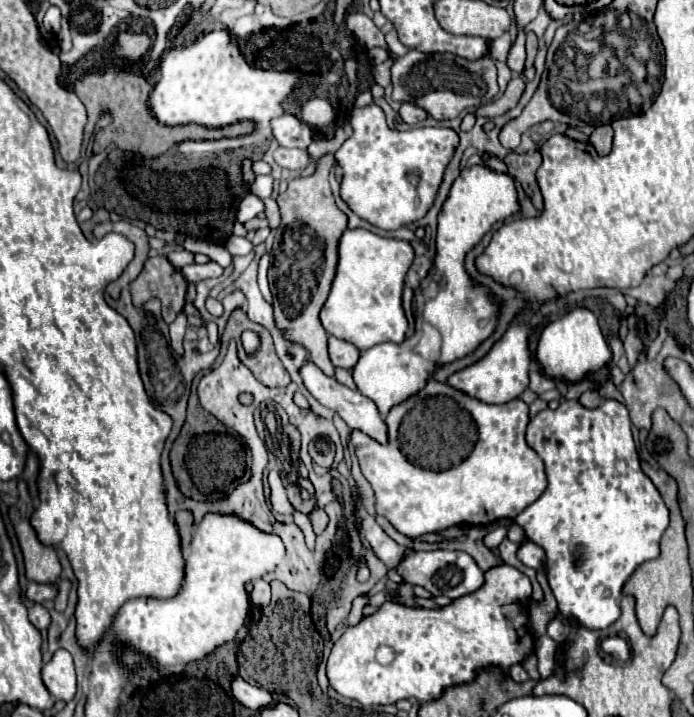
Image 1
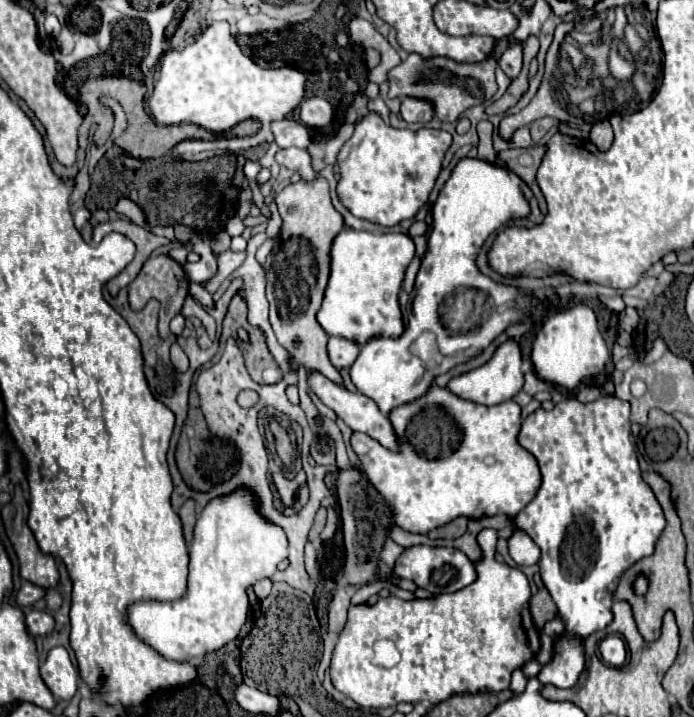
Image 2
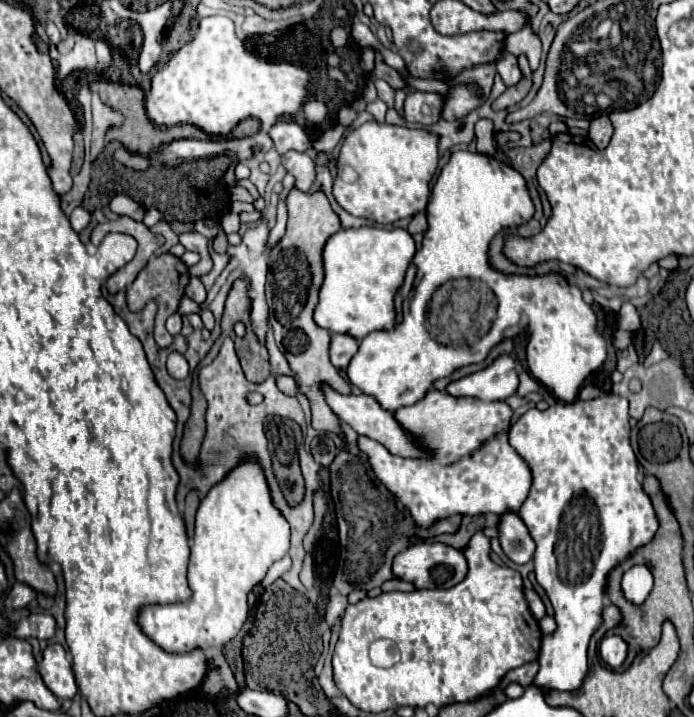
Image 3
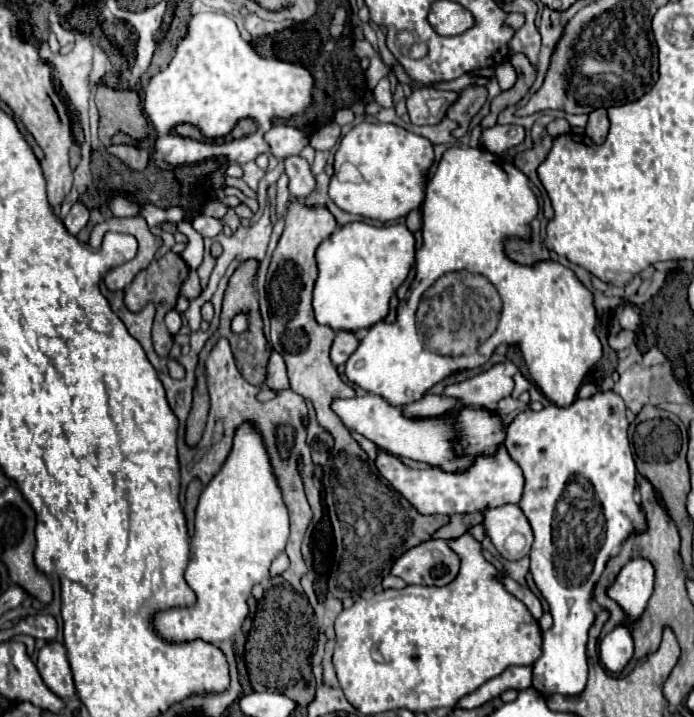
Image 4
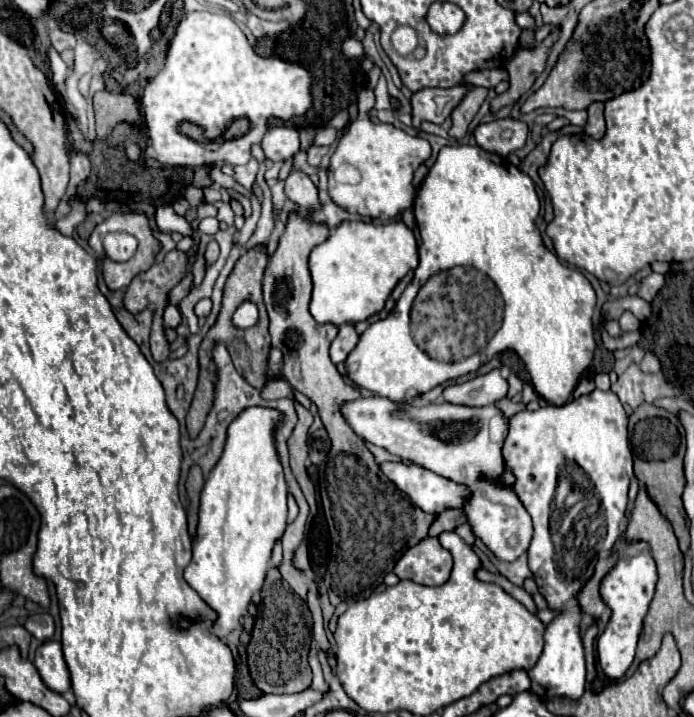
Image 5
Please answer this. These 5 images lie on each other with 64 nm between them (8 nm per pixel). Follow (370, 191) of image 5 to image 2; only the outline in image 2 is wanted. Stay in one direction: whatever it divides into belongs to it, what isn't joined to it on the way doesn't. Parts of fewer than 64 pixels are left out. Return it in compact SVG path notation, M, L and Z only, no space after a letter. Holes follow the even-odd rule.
M374 112L366 114L364 120L356 126L352 138L340 148L338 166L340 166L340 180L338 180L338 198L340 202L358 218L370 220L380 226L396 226L402 220L414 218L416 212L428 202L428 196L434 188L434 180L442 168L442 158L450 146L450 134L444 130L434 128L420 128L420 130L398 130L382 122L382 118Z

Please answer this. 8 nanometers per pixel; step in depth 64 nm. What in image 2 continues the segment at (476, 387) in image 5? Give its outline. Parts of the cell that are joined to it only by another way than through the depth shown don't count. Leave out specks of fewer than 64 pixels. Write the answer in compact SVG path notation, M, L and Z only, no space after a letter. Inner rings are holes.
M504 342L496 354L492 356L490 362L486 362L482 368L476 368L468 374L462 374L458 378L452 378L448 382L448 390L460 398L466 398L466 400L474 400L478 404L500 404L500 402L506 402L510 400L514 394L520 392L522 384L524 384L524 378L522 378L522 370L520 370L520 364L522 364L522 356L520 356L520 350L518 350L518 344L514 342Z

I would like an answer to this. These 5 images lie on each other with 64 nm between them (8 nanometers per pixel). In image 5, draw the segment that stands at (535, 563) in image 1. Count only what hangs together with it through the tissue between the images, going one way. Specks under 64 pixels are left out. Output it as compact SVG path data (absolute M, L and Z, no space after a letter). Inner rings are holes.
M382 396L372 398L358 398L350 404L342 406L342 414L346 422L352 426L352 430L364 438L370 444L376 444L390 454L398 456L400 460L410 460L430 472L436 472L460 486L466 488L468 496L462 504L462 512L474 532L476 538L480 538L498 560L512 562L520 554L527 552L533 534L532 520L528 516L528 510L524 504L520 504L516 490L512 486L500 484L504 476L504 460L502 460L502 444L508 434L508 418L496 408L496 406L482 406L482 408L470 408L470 406L456 406L450 402L428 402L428 404L408 404L408 402L392 402Z

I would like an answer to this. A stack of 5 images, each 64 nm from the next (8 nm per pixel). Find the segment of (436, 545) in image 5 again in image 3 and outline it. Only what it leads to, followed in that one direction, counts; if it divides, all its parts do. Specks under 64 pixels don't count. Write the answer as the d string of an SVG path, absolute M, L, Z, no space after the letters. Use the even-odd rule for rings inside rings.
M422 542L408 546L394 558L392 564L394 576L414 584L416 588L452 588L466 576L466 558L460 550L442 544L442 542Z

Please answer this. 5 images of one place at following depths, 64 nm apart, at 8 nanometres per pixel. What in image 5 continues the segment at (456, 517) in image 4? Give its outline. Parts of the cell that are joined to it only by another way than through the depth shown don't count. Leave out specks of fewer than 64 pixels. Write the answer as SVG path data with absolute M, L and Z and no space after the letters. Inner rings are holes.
M446 508L444 512L438 512L436 518L432 520L432 528L430 528L430 536L438 536L444 530L454 530L458 524L464 524L466 518L460 510L454 508Z

